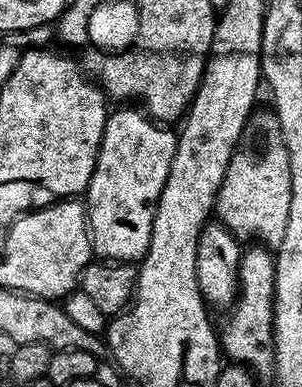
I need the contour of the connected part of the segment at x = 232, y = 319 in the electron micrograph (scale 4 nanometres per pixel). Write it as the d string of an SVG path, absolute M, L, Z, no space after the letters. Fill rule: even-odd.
M264 246L245 247L240 258L240 286L235 304L227 309L224 325L219 325L218 339L221 353L228 356L233 365L249 369L271 369L274 364L272 347L272 294L276 277L273 253Z

